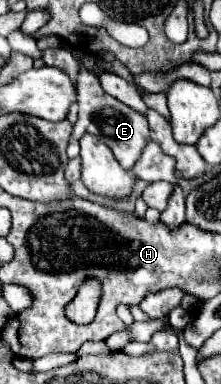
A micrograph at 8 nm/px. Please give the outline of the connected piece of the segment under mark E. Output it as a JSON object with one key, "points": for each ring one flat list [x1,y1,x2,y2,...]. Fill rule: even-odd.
{"points":[[80,89,78,91,78,107,80,109,78,109,78,121,74,123,74,137,80,139,86,133,98,137,102,143,106,143,112,149,116,161,124,169,132,169,136,159,140,157,140,151,144,149,144,143,148,141,148,121,140,113,128,109,118,99,104,93,102,89,94,89,94,91]]}

